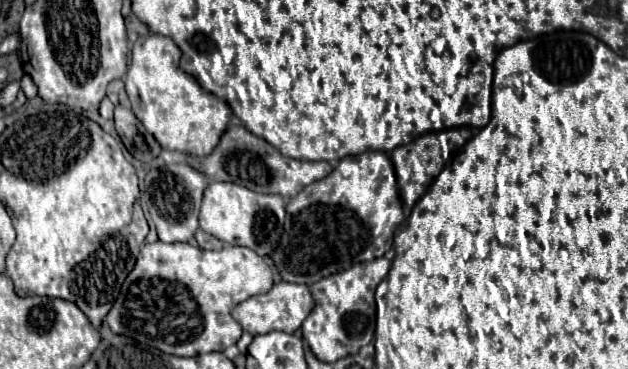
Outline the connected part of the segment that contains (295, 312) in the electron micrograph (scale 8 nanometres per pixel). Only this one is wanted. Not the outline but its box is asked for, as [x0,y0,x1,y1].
[233,281,315,335]

